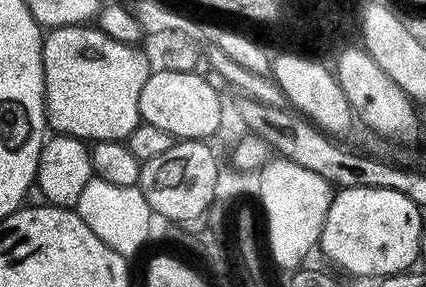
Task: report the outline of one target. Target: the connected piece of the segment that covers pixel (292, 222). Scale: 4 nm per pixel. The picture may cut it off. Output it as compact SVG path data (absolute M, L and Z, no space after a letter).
M276 158L265 163L259 169L260 204L268 215L268 248L272 251L272 260L280 268L296 270L305 263L304 260L320 243L322 226L326 222L326 214L330 210L330 202L334 195L333 185L326 183L314 170L306 170L306 166L298 166L292 160Z

